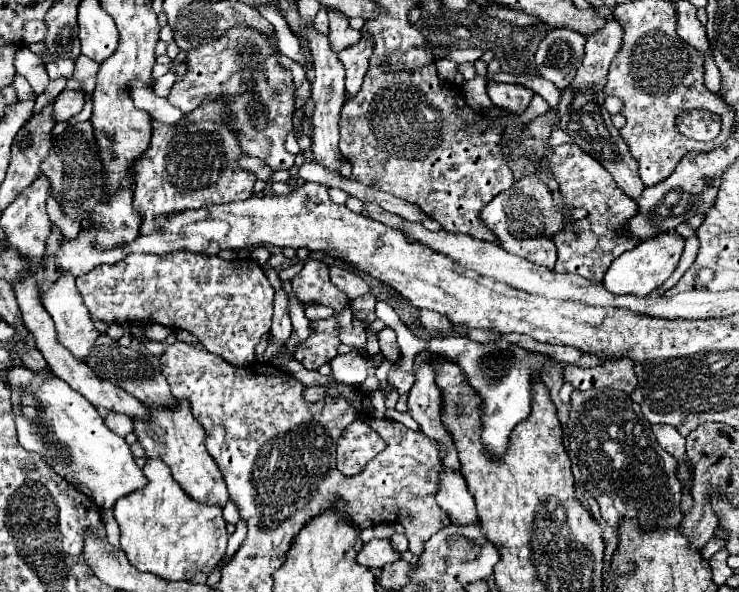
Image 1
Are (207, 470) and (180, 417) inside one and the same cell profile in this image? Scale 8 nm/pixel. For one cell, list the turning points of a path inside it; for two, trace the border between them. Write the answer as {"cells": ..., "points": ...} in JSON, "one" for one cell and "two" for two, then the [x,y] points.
{"cells":"one","points":[[192,448]]}

